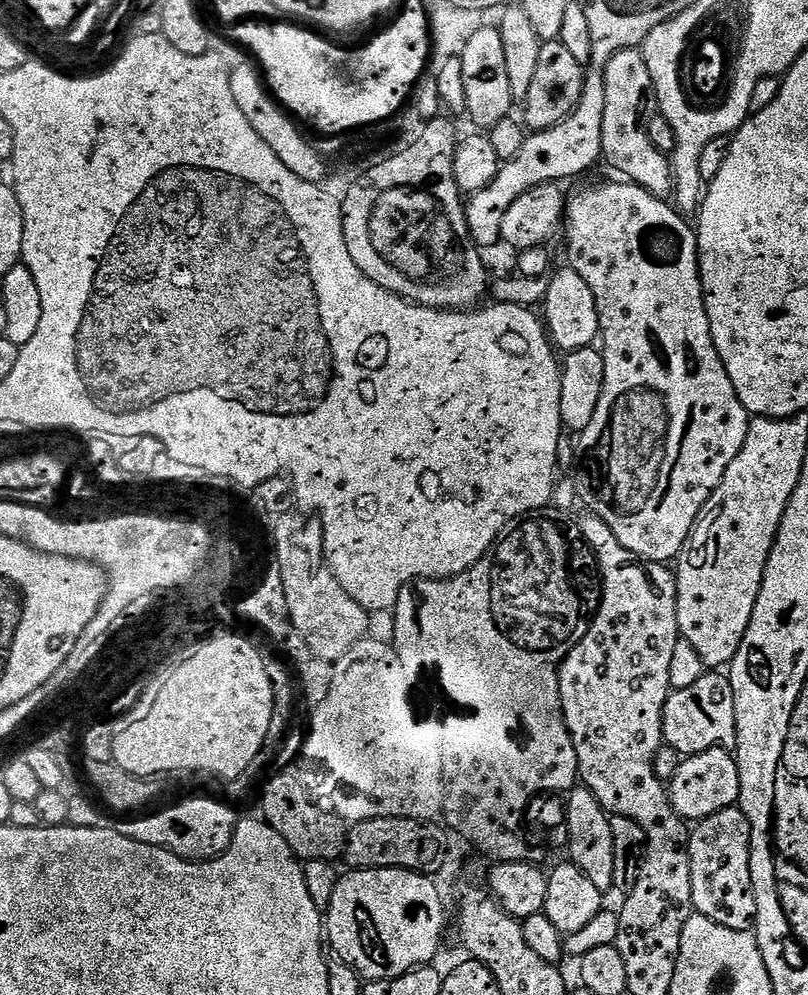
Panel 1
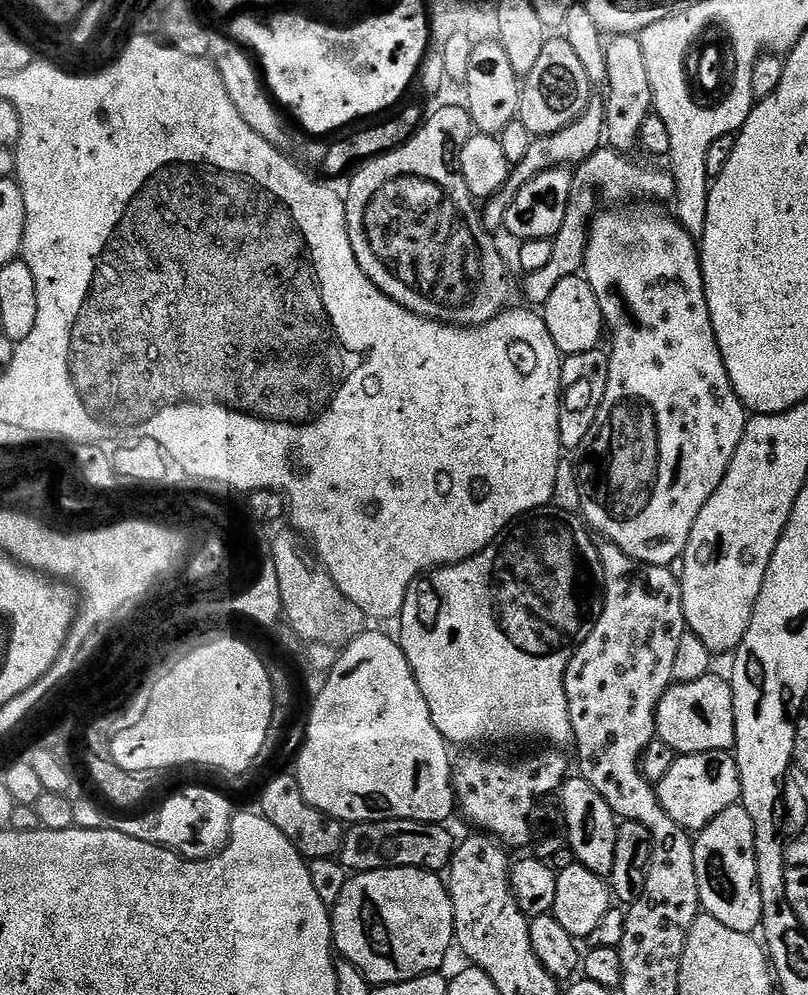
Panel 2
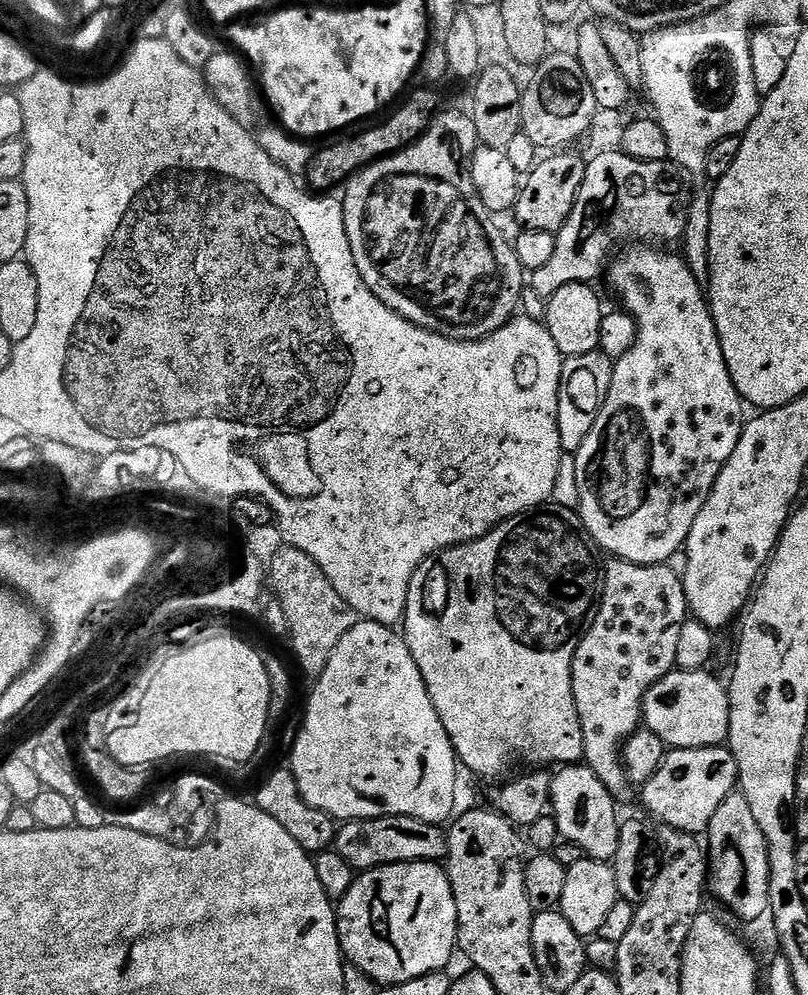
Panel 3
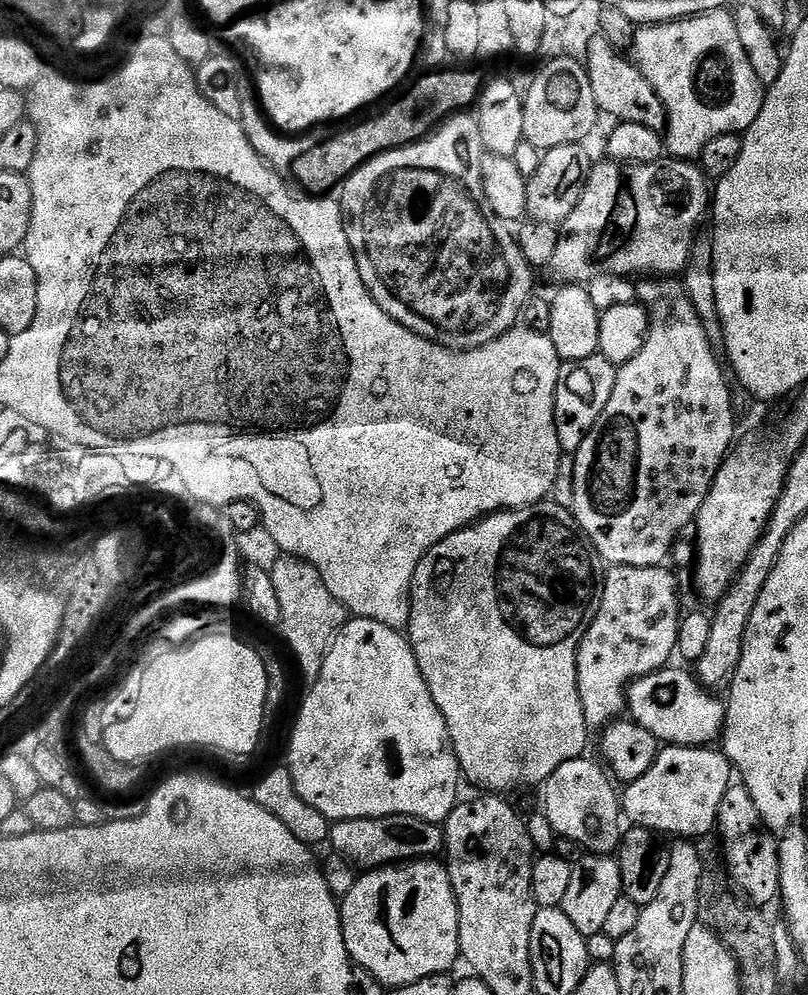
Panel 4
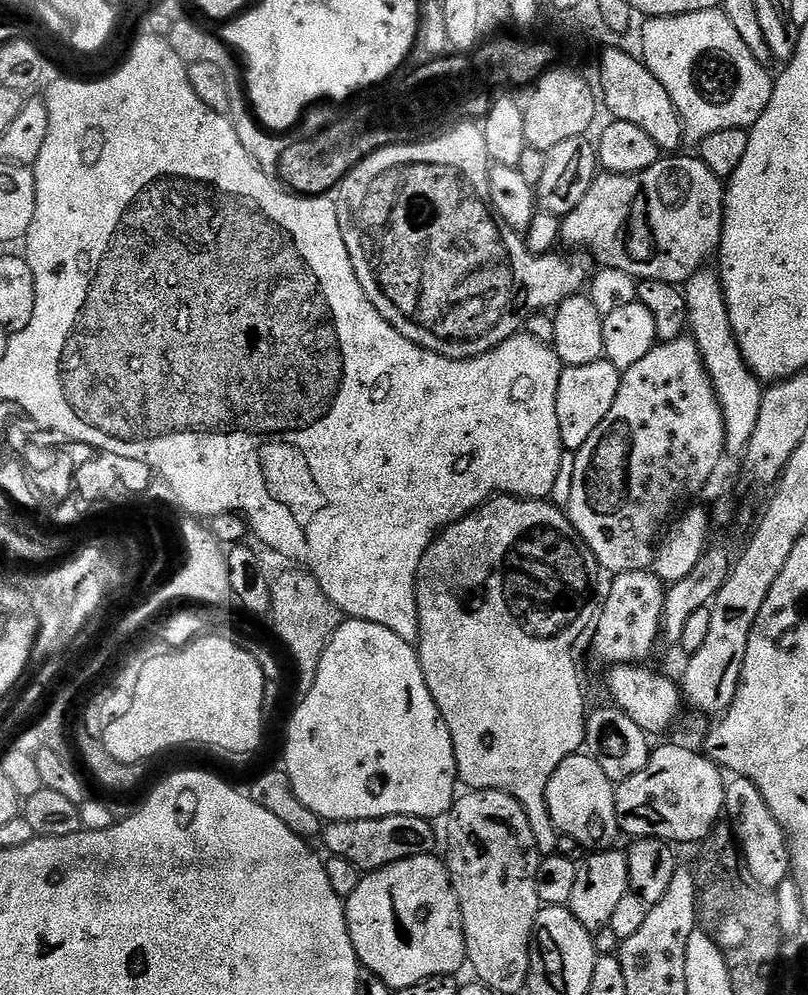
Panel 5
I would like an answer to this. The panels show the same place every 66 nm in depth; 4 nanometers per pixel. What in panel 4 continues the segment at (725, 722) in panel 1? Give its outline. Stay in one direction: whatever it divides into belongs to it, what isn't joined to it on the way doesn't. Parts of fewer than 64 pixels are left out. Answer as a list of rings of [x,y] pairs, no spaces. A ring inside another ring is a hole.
[[[669,666],[628,685],[626,708],[631,719],[668,746],[708,746],[719,741],[724,731],[726,708],[721,697],[719,700],[716,697],[719,695],[713,694],[688,672]]]

